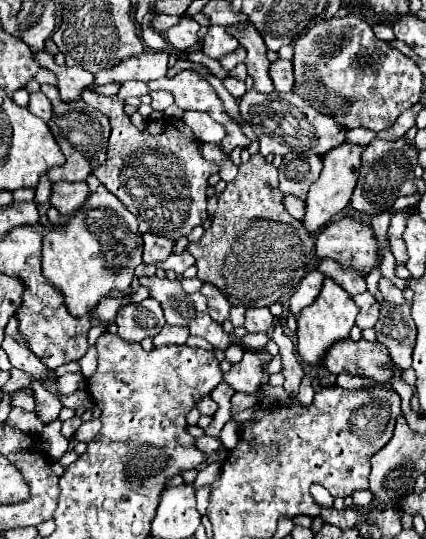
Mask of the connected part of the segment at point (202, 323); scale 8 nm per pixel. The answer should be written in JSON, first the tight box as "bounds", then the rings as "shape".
{"bounds":[140,277,230,349],"shape":[[[142,277],[140,283],[144,287],[148,287],[150,297],[156,299],[162,309],[164,309],[164,317],[168,321],[168,325],[180,325],[180,327],[188,327],[192,335],[200,335],[204,337],[208,343],[212,343],[212,347],[216,349],[226,349],[230,345],[230,335],[222,329],[220,323],[214,323],[214,319],[208,315],[208,307],[206,307],[206,297],[202,293],[186,293],[180,285],[178,279],[170,281],[170,279],[160,279],[160,277]]]}

